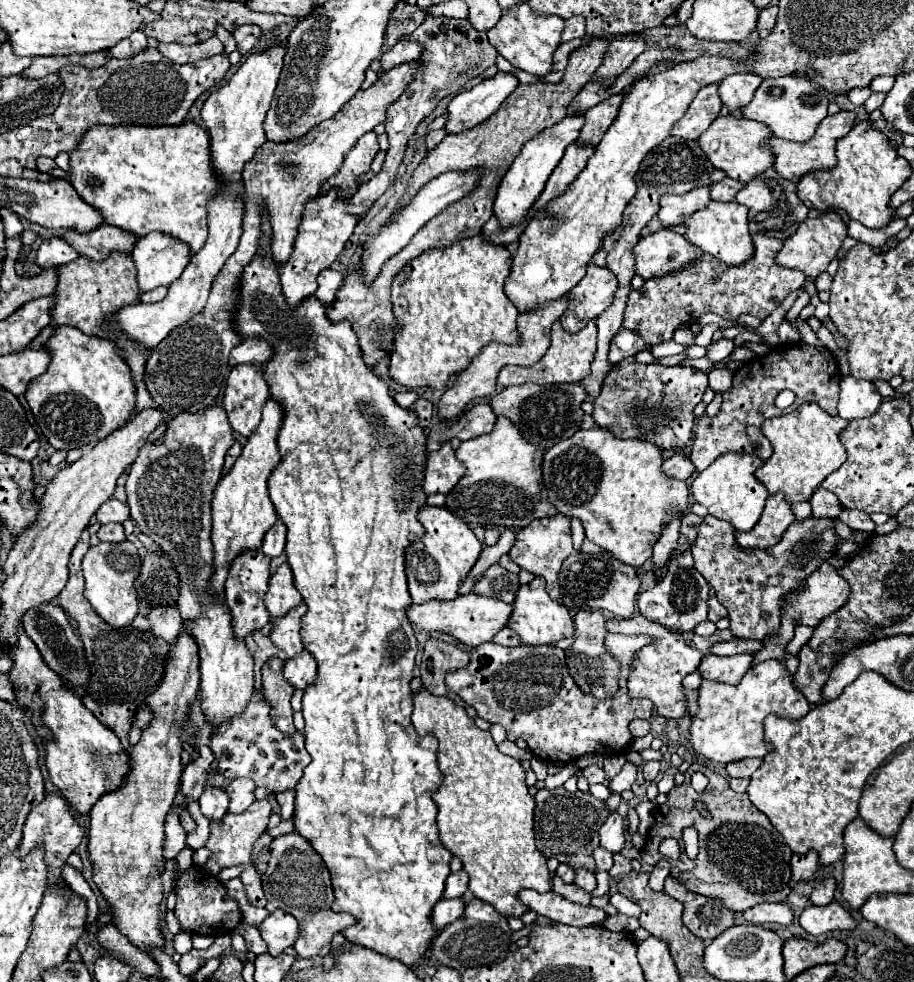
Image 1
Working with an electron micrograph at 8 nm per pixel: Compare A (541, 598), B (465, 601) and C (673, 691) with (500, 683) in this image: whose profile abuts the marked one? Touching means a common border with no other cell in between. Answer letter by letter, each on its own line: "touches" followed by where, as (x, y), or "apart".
A: touches (537, 645)
B: touches (480, 644)
C: touches (631, 661)

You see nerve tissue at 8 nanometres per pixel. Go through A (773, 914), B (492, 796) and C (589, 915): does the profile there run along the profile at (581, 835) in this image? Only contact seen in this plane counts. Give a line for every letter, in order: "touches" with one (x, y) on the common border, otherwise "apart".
A: apart
B: touches (533, 829)
C: apart

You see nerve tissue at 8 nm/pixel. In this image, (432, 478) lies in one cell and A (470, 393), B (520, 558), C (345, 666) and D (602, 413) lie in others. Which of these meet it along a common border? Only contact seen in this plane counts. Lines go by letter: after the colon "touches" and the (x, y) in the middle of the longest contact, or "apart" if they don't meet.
A: apart
B: apart
C: touches (423, 475)
D: apart

